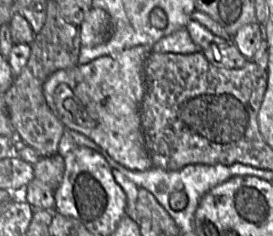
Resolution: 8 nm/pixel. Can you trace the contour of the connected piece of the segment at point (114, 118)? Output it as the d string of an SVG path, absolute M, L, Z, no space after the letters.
M147 45L133 46L83 65L58 70L43 84L47 105L66 129L90 138L113 160L132 171L146 171L153 167L140 122L143 66L151 51L152 47Z

